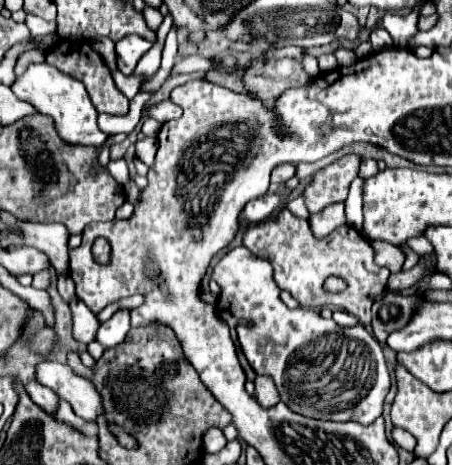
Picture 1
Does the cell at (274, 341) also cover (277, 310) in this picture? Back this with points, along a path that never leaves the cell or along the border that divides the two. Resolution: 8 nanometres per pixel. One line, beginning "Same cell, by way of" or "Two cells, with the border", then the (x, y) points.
Same cell, by way of (280, 335)

